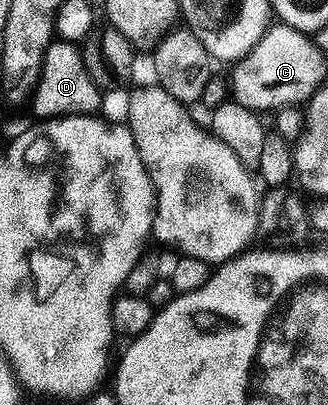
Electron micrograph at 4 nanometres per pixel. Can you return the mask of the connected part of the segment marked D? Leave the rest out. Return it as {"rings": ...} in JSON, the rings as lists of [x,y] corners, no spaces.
{"rings":[[[53,40],[44,52],[40,74],[34,83],[31,117],[36,120],[66,118],[73,114],[95,115],[100,106],[101,87],[90,76],[81,47],[75,42]]]}

